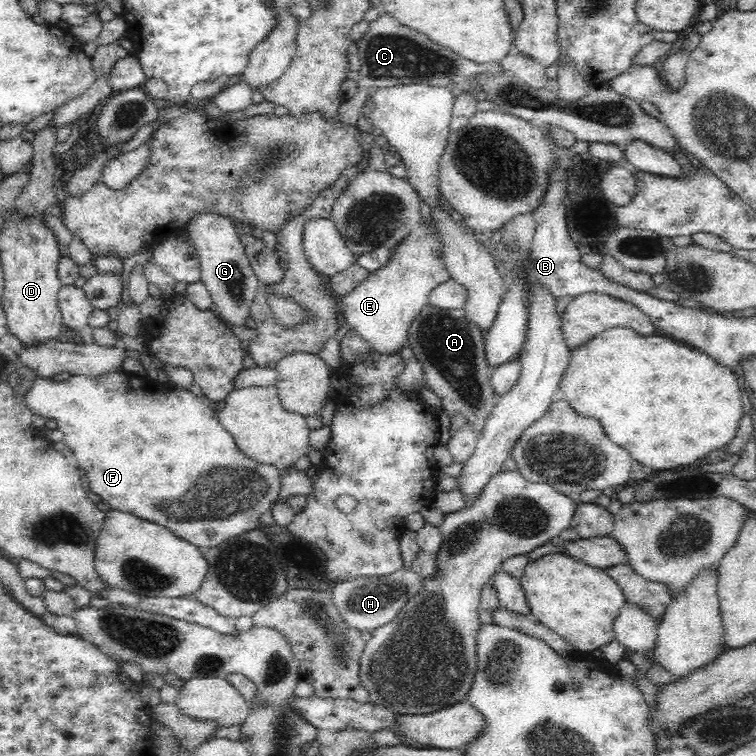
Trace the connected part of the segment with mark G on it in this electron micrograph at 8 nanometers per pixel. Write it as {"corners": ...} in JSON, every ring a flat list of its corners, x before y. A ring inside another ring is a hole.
{"corners":[[202,210,202,213,192,216,184,224,177,236,179,235,185,235,199,254,202,281,212,295,216,312,221,314,218,318,224,323,224,327,231,329,232,326,244,324,244,318,250,316,250,306,258,293,260,283,252,271,238,228,232,226,229,218]]}

